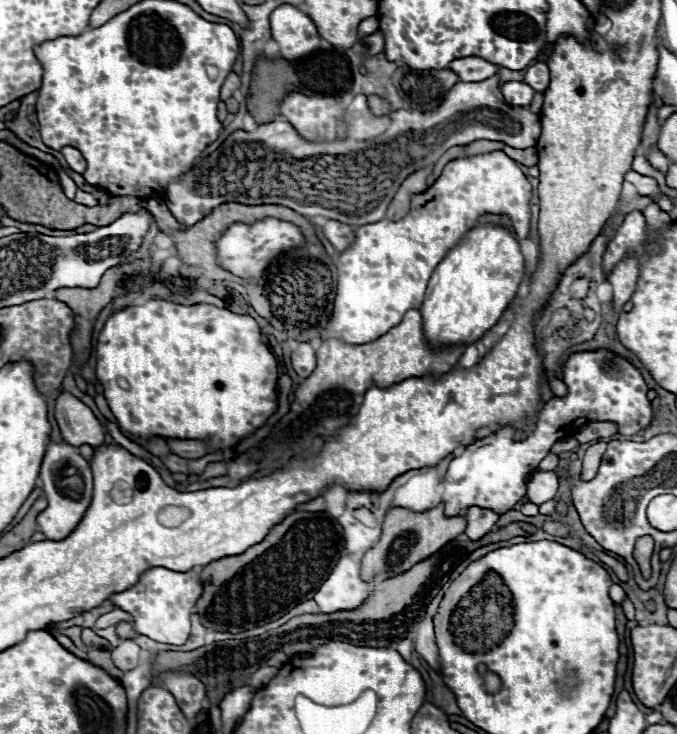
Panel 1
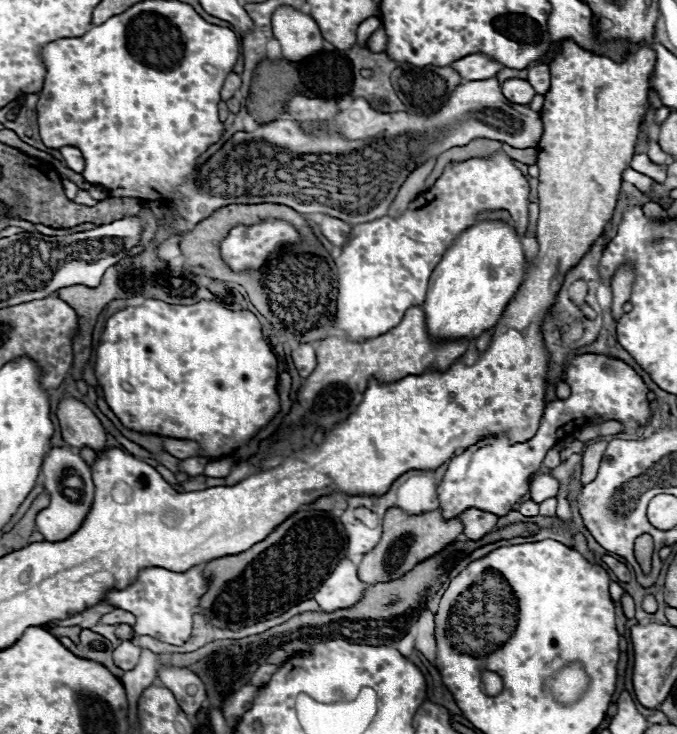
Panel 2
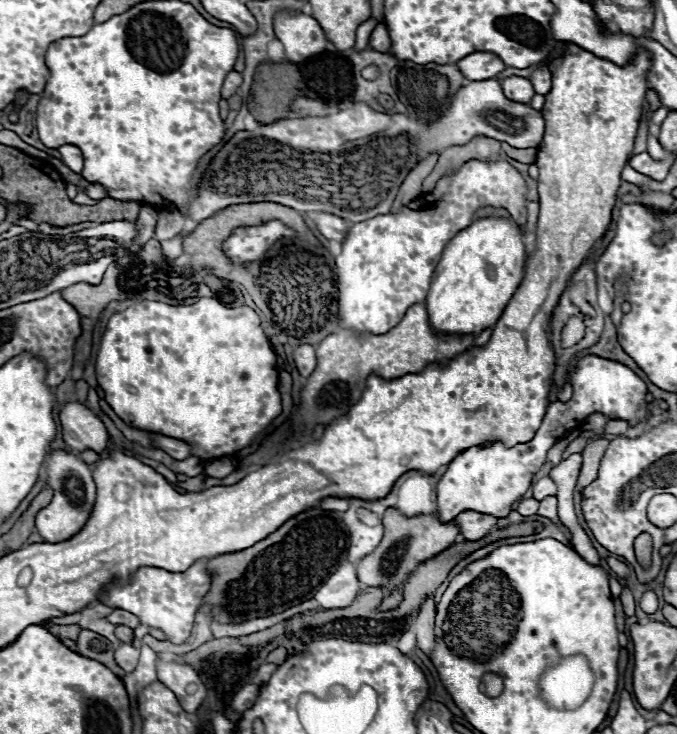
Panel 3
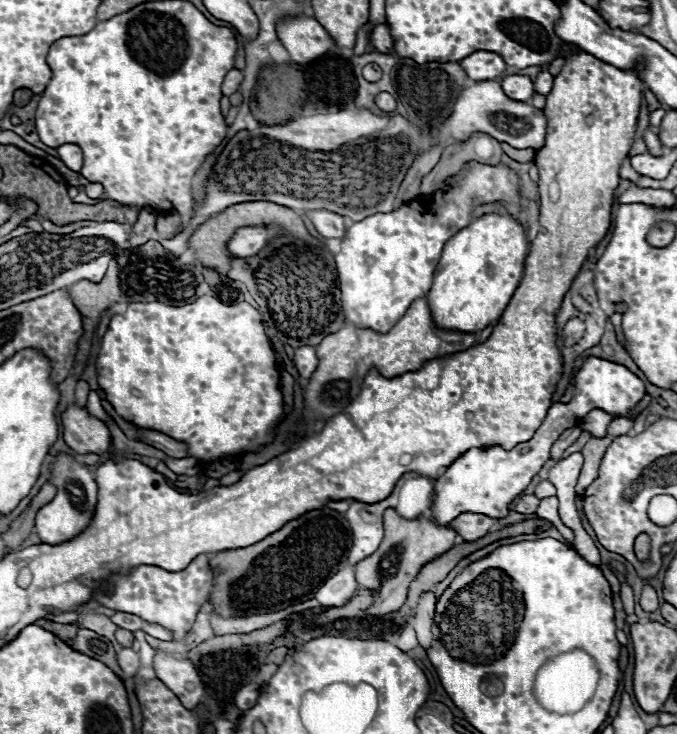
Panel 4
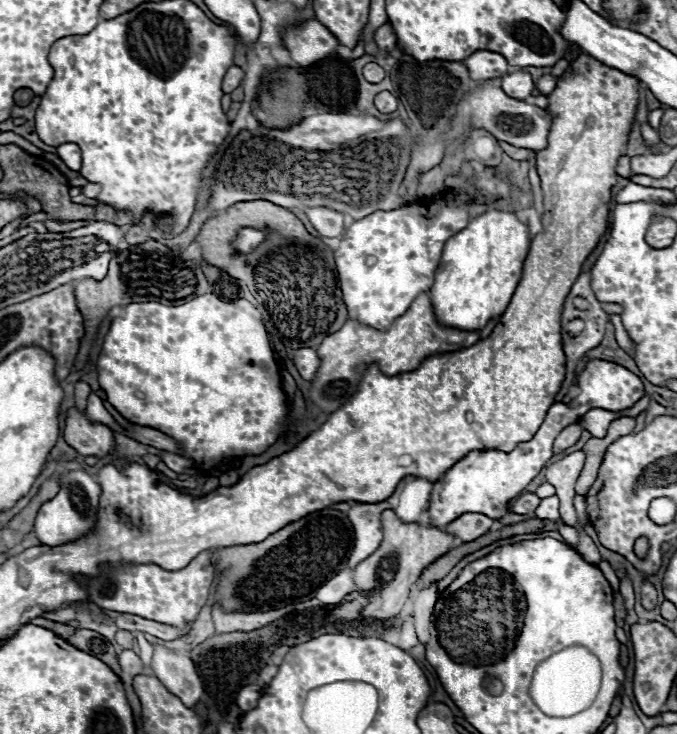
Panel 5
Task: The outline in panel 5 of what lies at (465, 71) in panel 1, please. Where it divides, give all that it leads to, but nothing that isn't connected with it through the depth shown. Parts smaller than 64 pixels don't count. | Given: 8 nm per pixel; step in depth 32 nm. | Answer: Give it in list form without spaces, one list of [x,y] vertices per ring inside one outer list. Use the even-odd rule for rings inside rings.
[[[478,50],[466,60],[462,60],[468,68],[468,74],[472,80],[488,80],[488,78],[500,78],[508,70],[508,62],[498,52],[490,50]]]

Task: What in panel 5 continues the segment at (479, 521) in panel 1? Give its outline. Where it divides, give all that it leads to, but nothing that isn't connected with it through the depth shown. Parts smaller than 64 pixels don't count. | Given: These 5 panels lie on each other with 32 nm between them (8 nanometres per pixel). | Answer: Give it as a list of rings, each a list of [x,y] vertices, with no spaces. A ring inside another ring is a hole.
[[[462,514],[460,518],[446,524],[444,528],[448,528],[448,532],[452,532],[454,536],[462,538],[462,542],[472,542],[484,536],[492,528],[492,524],[494,520],[484,514]]]

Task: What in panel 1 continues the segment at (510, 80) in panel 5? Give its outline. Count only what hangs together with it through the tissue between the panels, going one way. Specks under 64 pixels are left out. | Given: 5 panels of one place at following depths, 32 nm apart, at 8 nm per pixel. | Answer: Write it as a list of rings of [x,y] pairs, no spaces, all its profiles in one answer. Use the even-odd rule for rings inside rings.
[[[506,82],[502,84],[502,94],[512,106],[528,106],[532,102],[534,90],[526,82]]]

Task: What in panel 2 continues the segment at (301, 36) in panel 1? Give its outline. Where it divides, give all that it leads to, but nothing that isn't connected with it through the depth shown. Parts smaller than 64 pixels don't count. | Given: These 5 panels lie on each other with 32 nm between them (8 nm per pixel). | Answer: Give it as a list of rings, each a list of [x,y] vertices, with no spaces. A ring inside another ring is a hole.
[[[280,6],[272,14],[272,32],[282,46],[284,58],[292,62],[322,50],[324,44],[318,24],[308,14],[290,6]]]

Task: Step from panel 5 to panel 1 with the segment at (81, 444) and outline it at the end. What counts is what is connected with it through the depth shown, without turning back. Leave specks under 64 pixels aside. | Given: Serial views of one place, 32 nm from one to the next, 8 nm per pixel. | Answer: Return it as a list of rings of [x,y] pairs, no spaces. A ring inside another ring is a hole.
[[[60,392],[54,402],[54,418],[60,426],[62,438],[72,444],[90,444],[92,448],[104,444],[104,428],[92,410],[70,392]]]

